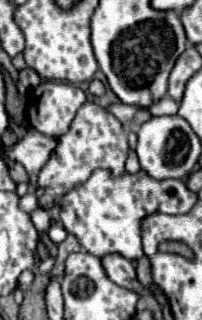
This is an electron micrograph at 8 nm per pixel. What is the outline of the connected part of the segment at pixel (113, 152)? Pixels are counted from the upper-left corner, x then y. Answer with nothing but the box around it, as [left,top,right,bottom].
[34,101,128,209]

